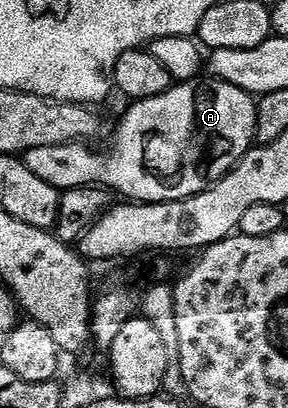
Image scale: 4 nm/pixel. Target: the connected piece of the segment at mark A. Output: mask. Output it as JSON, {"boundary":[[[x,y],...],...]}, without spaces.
{"boundary":[[[200,78],[198,80],[184,80],[182,82],[176,83],[171,89],[165,94],[157,94],[157,98],[145,98],[144,100],[134,101],[130,105],[131,109],[128,110],[127,113],[124,114],[123,117],[119,120],[119,125],[115,128],[115,137],[111,140],[111,149],[108,152],[99,152],[95,153],[91,146],[88,146],[83,142],[76,142],[73,144],[58,144],[57,146],[37,146],[33,150],[29,150],[28,152],[22,153],[21,159],[25,166],[29,166],[29,171],[32,172],[36,176],[36,178],[41,178],[41,182],[45,182],[50,188],[58,188],[60,190],[66,190],[69,188],[94,188],[96,186],[101,188],[106,188],[110,190],[112,193],[118,194],[120,192],[120,197],[126,198],[131,202],[138,202],[140,204],[164,204],[165,202],[169,202],[170,200],[187,200],[191,196],[196,196],[197,194],[201,194],[207,188],[212,188],[215,183],[217,183],[221,178],[225,178],[232,172],[236,166],[241,162],[241,158],[245,158],[245,154],[250,152],[253,145],[256,143],[255,139],[255,127],[257,126],[257,100],[256,97],[250,96],[245,90],[237,90],[237,86],[229,86],[229,82],[221,82],[220,80],[216,80],[214,78]]]}

